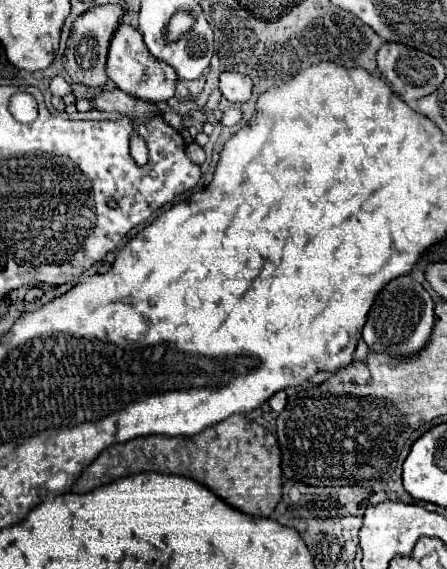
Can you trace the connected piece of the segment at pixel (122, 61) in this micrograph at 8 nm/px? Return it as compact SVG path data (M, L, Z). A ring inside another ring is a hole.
M119 23L119 27L115 29L115 33L111 37L111 45L109 45L109 53L107 53L107 75L127 95L133 95L133 97L145 99L145 101L153 101L153 103L167 101L169 97L173 97L175 83L177 83L175 71L171 67L167 67L165 63L161 63L159 59L151 57L151 53L147 53L141 33L129 23Z

